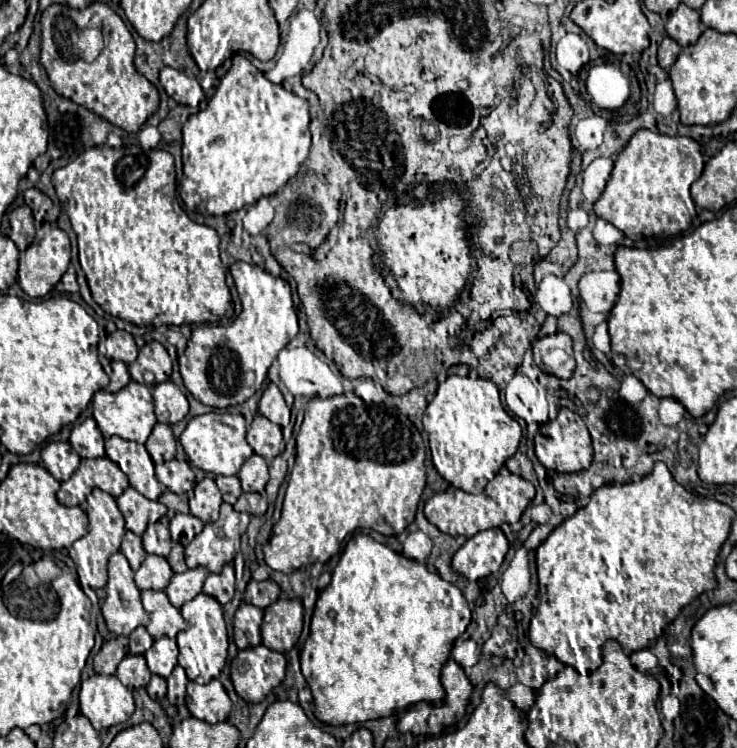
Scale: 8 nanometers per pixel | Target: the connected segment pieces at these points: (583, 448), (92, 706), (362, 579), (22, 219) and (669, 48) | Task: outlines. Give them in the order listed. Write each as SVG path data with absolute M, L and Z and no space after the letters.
M560 409L554 421L544 423L534 439L534 445L536 445L538 461L546 469L552 469L558 473L578 473L578 471L588 469L592 463L594 451L592 451L592 439L590 439L588 427L582 421L582 417L570 409Z
M92 675L82 683L80 711L96 731L102 731L134 713L134 697L116 675Z
M364 533L352 535L350 541L344 547L344 553L342 553L334 573L332 573L330 585L318 595L316 609L314 609L314 615L312 615L310 634L300 653L301 671L303 676L306 677L306 683L310 685L310 691L312 691L316 718L320 719L322 723L328 723L328 725L348 725L348 723L362 723L362 721L370 721L370 719L390 717L390 715L394 715L394 711L406 709L408 705L414 705L414 703L420 703L420 701L428 701L428 703L442 701L444 699L444 687L440 683L440 671L442 671L442 665L450 657L454 639L466 631L468 623L470 623L470 609L468 609L468 603L466 603L462 591L456 585L444 581L438 573L430 571L426 565L412 561L412 559L406 559L404 555L392 551L390 547L374 541L370 535L364 535Z
M22 205L22 207L14 209L10 213L10 225L12 225L10 239L16 243L16 247L20 251L24 251L34 241L36 235L34 217L30 207Z
M664 37L664 41L658 47L658 63L660 63L660 67L662 69L670 69L672 63L676 61L678 53L680 53L680 45L674 39Z

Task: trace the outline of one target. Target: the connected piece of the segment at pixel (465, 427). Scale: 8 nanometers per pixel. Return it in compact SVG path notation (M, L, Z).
M450 375L444 383L440 383L434 399L430 401L424 413L424 429L430 433L432 463L438 469L438 473L448 483L468 493L482 493L486 483L492 481L492 477L502 469L506 459L516 453L518 443L522 439L522 429L518 421L512 419L502 407L498 387L490 379L480 379L480 377Z

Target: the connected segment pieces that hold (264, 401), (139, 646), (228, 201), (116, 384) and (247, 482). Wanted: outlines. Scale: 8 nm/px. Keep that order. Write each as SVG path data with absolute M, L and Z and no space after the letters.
M274 383L266 385L262 399L258 403L258 411L260 411L260 415L268 417L272 423L276 423L280 427L285 427L290 423L291 409L286 405L280 389Z
M136 627L136 629L128 635L128 641L130 641L130 653L132 653L132 655L142 655L142 653L146 653L146 651L152 647L152 643L154 643L154 639L150 637L150 633L148 633L144 627Z
M236 53L232 57L232 67L228 69L228 73L224 75L224 79L220 81L214 97L210 99L208 107L204 111L198 111L196 115L190 115L188 121L184 123L182 127L182 137L184 137L184 143L182 143L182 164L183 164L183 175L182 181L180 181L180 197L184 201L184 205L188 209L202 209L206 211L208 215L226 215L226 213L232 213L246 207L246 205L252 205L256 203L260 197L268 197L272 193L276 193L278 189L282 189L296 173L298 169L302 167L302 163L306 161L310 151L310 111L308 100L294 95L292 91L286 91L282 85L276 85L276 83L270 83L262 71L258 71L246 56L242 53Z
M112 361L112 377L110 377L110 385L108 391L120 391L122 387L126 387L130 383L130 373L128 373L128 365L122 361Z
M254 453L250 459L244 461L238 479L242 483L242 491L264 493L264 487L268 483L268 463Z

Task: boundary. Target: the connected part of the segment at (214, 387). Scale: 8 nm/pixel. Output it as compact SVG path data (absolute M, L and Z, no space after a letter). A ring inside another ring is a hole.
M234 263L230 269L238 295L242 299L242 313L230 323L230 325L200 325L192 329L192 337L188 341L188 347L184 355L178 359L180 361L180 373L184 379L186 389L204 405L210 407L234 407L250 399L264 383L268 367L276 359L278 351L288 345L298 333L298 317L294 311L292 303L292 289L288 281L274 277L260 269L258 265L248 265L248 263Z

